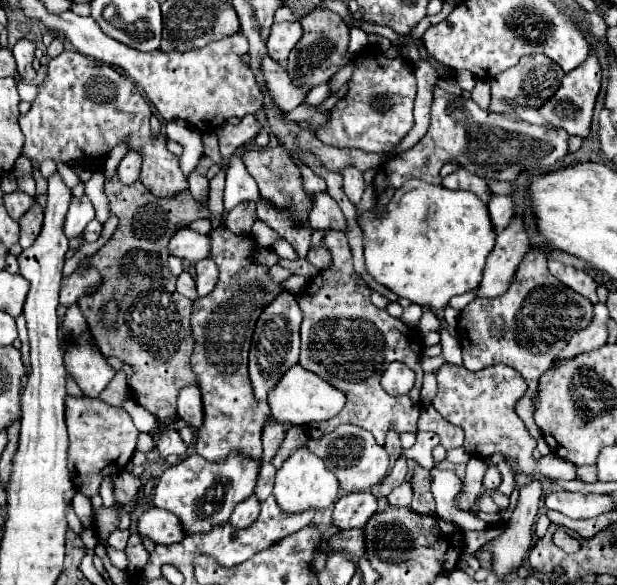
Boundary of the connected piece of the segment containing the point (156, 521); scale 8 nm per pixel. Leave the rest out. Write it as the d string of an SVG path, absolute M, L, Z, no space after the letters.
M151 506L141 514L137 522L137 530L141 536L147 536L157 544L173 544L185 538L183 526L179 526L179 518L155 506Z

